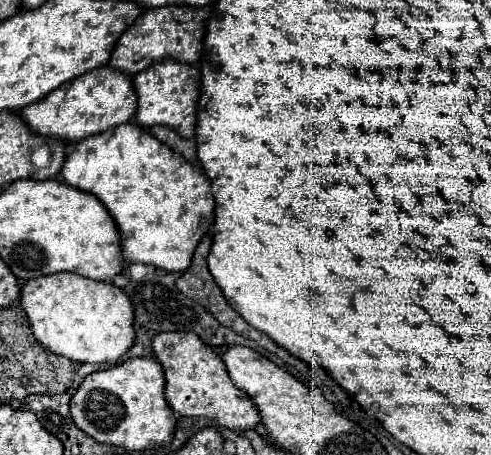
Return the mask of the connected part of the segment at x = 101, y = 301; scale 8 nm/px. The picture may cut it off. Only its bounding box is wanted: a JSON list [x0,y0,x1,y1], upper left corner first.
[20,273,134,363]

